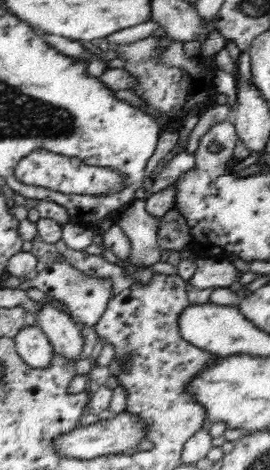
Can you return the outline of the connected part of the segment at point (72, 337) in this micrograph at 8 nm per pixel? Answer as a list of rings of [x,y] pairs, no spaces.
[[[40,301],[39,309],[33,314],[36,326],[41,328],[54,353],[75,362],[82,348],[82,336],[72,319],[52,301]]]

